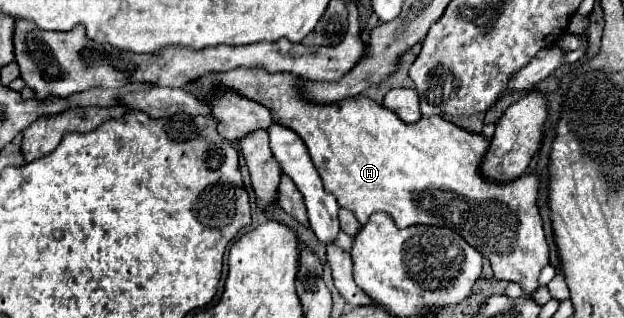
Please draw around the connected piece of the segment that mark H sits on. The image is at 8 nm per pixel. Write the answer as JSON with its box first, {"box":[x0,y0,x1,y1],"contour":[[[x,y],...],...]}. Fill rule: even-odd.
{"box":[195,69,549,295],"contour":[[[233,69],[227,73],[209,73],[197,79],[195,85],[223,85],[237,93],[251,97],[265,105],[275,123],[287,125],[305,141],[313,165],[317,167],[327,193],[333,193],[343,209],[355,213],[359,229],[367,223],[371,213],[383,211],[393,217],[399,229],[409,225],[437,225],[459,233],[471,247],[491,261],[497,279],[517,281],[525,293],[531,295],[539,283],[539,271],[549,263],[549,243],[539,215],[539,173],[531,171],[513,181],[491,181],[481,173],[483,157],[491,145],[491,139],[483,133],[467,131],[443,117],[421,117],[417,123],[401,121],[393,111],[377,105],[367,97],[351,97],[337,101],[335,105],[315,105],[305,101],[297,91],[297,79],[289,73],[265,73],[263,69]]]}

